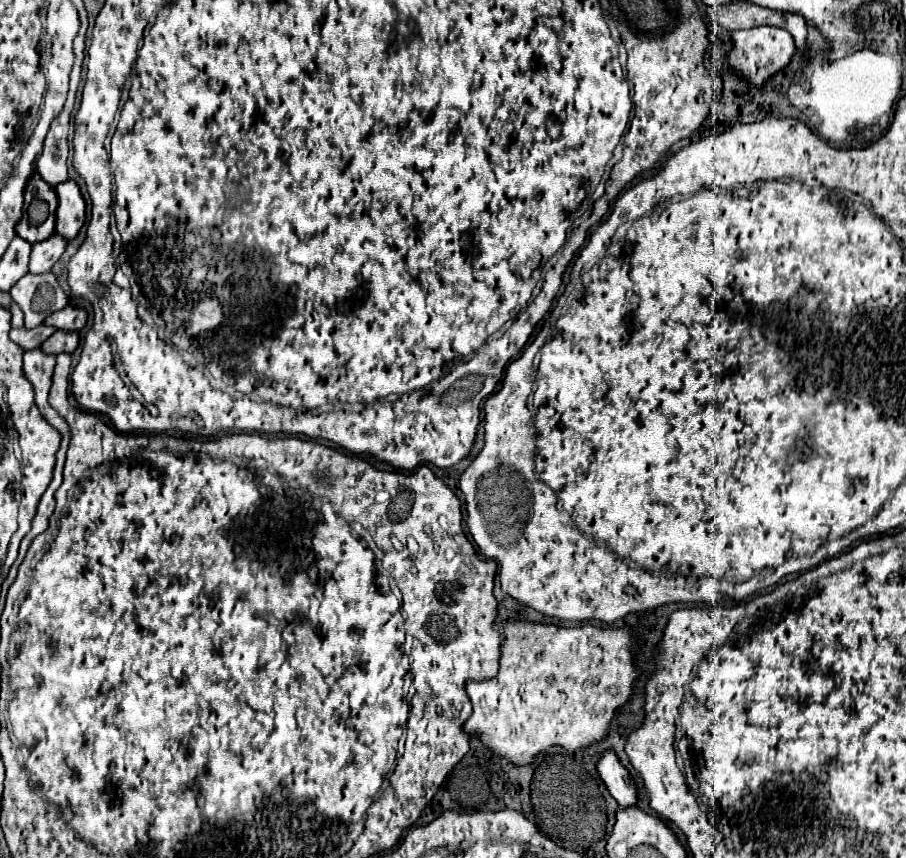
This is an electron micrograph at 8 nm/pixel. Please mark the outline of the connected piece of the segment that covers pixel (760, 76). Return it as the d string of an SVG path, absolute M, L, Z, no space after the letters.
M768 25L746 29L746 31L734 31L732 39L734 39L734 49L726 57L726 63L734 71L738 71L742 77L746 77L752 85L758 85L758 87L768 77L772 77L774 73L784 69L790 63L790 57L796 49L794 39L792 39L792 35L788 35L788 31L782 31L780 27L768 27Z

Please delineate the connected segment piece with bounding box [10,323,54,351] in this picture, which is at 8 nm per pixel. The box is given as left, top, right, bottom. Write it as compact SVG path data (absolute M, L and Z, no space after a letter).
M42 323L40 327L34 327L34 329L24 329L24 327L12 329L12 331L10 331L10 337L28 351L28 349L34 349L34 347L42 345L52 333L54 333L52 327L48 327L48 325Z

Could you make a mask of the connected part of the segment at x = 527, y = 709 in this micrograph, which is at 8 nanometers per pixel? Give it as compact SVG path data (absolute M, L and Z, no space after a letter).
M508 621L504 625L504 633L506 643L502 645L500 671L496 679L466 685L474 713L464 723L464 729L470 735L480 735L490 751L506 757L514 765L532 763L534 755L550 745L562 745L568 751L576 751L578 747L586 747L588 743L602 739L608 731L614 711L628 701L632 685L638 677L638 671L632 663L632 639L628 629L602 629L593 625L558 627Z

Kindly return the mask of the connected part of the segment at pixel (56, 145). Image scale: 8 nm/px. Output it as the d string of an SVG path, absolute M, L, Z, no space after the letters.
M78 31L76 39L74 39L74 69L70 73L70 91L68 91L68 99L66 105L62 109L62 113L52 121L50 131L44 139L44 151L38 159L38 171L42 175L42 179L50 185L58 185L62 181L68 179L68 167L66 167L66 159L68 159L68 127L70 127L70 113L74 109L74 99L76 99L76 89L80 83L80 73L82 73L82 59L84 59L84 39L86 39L86 31Z

